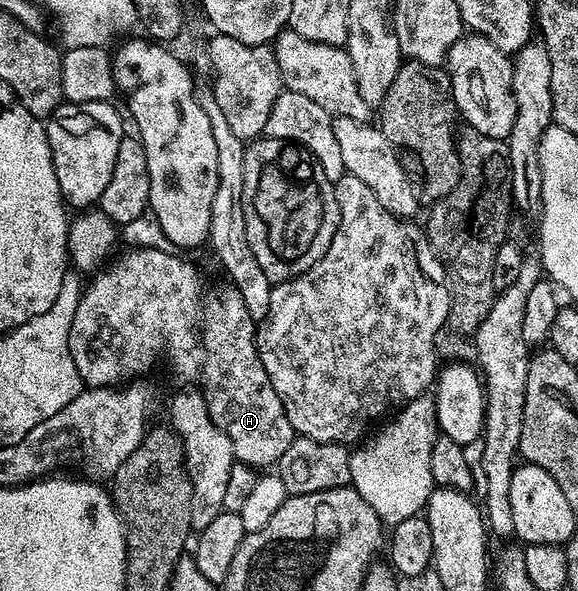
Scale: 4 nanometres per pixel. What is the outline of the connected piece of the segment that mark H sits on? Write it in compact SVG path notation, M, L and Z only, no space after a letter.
M133 245L127 249L129 251L122 252L117 263L109 262L91 276L95 287L88 292L90 299L94 299L92 295L102 295L100 311L108 309L108 323L112 323L124 339L124 367L118 367L114 385L125 377L139 376L139 371L146 370L159 357L160 351L165 351L178 374L189 375L200 382L197 384L199 390L204 392L212 420L224 430L226 437L230 437L239 462L257 469L271 468L268 467L271 463L272 466L279 464L282 453L290 449L297 433L290 425L290 417L286 417L286 409L278 393L274 393L274 385L270 385L270 377L266 377L266 369L256 351L258 327L239 291L225 285L221 291L204 296L204 279L199 269L179 259L176 253Z

